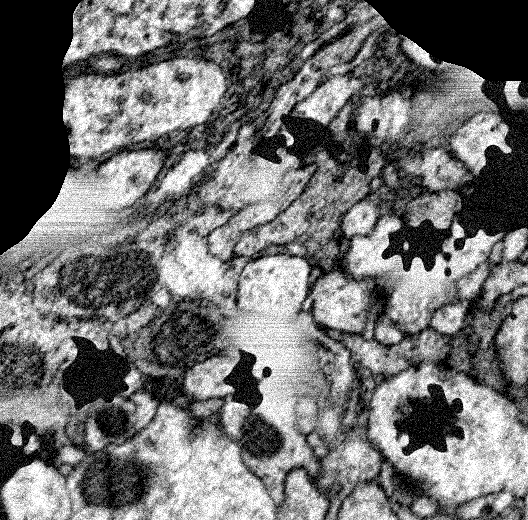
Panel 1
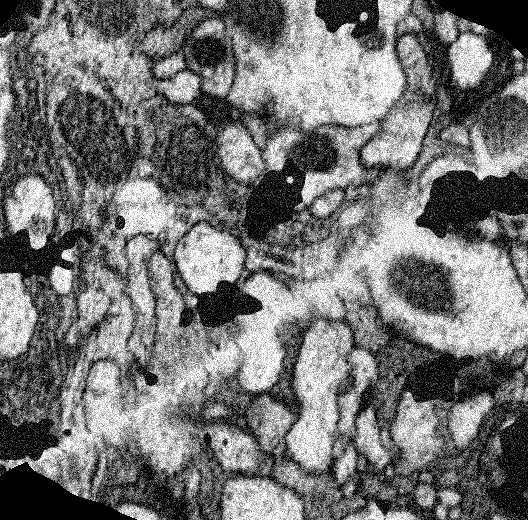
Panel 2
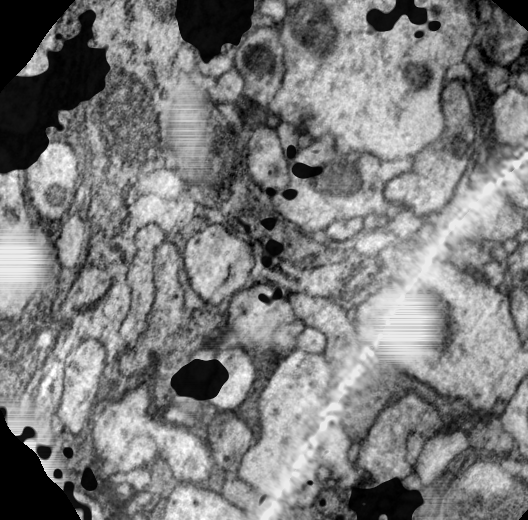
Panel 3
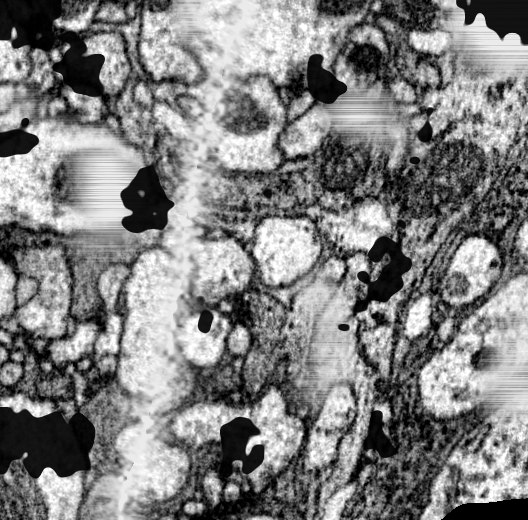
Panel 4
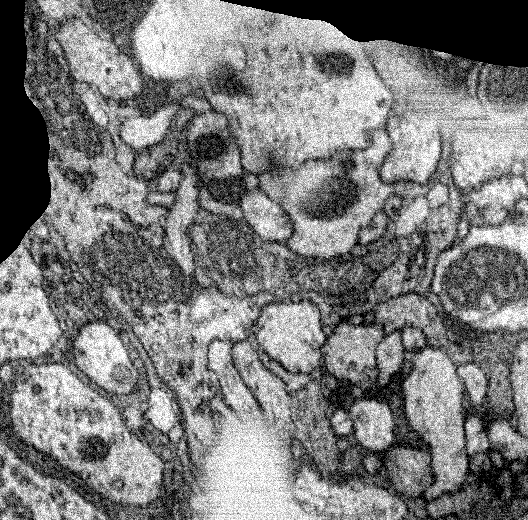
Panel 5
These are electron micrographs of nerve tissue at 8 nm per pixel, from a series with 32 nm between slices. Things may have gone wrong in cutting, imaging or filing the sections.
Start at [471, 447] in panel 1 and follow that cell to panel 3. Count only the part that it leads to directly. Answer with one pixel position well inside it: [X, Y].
[454, 333]

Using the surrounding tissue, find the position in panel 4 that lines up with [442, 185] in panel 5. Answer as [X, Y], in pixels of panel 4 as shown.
[137, 86]

